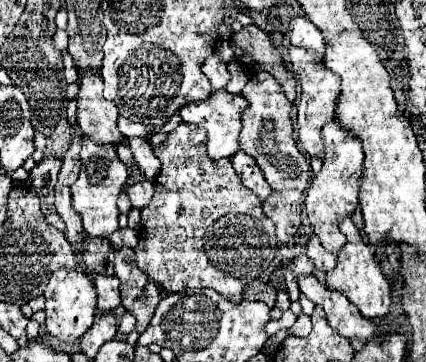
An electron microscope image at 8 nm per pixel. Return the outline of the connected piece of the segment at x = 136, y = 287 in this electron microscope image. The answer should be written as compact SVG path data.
M121 248L115 254L115 276L121 280L121 304L137 320L137 332L143 332L161 300L155 282L135 266L135 254L131 248Z

